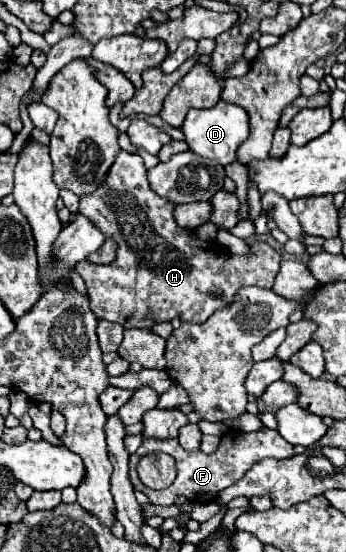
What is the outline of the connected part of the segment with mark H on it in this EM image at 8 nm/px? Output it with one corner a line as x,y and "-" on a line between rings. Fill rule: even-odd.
121,151
97,189
91,195
83,195
79,201
79,213
85,215
107,239
117,243
117,259
111,265
91,265
81,261
75,267
75,271
85,279
91,311
97,315
97,319
119,323
125,329
149,329
155,323
169,323
175,317
179,317
181,323
203,323
217,309
233,303
239,289
249,285
271,289
281,263
281,257
273,247
269,247
265,241
255,241
249,245
249,255
233,255
213,241
199,241
191,229
175,225
175,207
151,191
145,173
147,169
137,153

